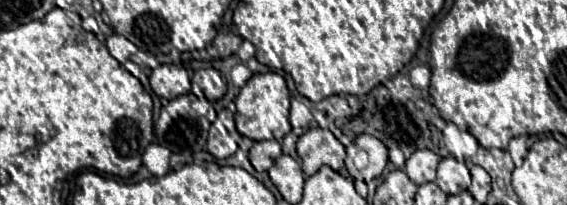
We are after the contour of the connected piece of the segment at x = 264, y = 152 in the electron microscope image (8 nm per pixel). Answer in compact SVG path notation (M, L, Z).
M263 140L263 142L253 142L253 148L249 150L249 160L252 166L263 172L271 168L271 164L279 154L281 154L281 144L277 140Z

